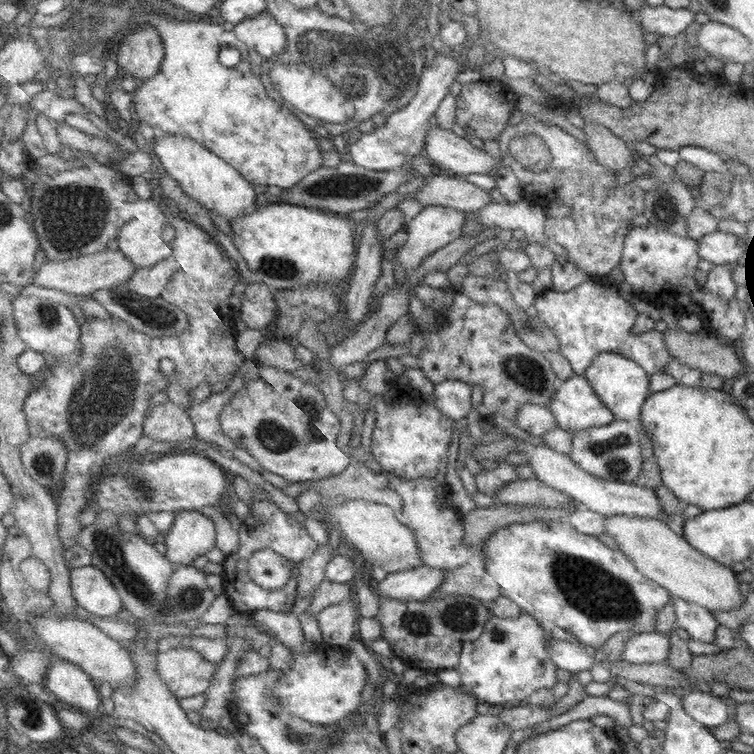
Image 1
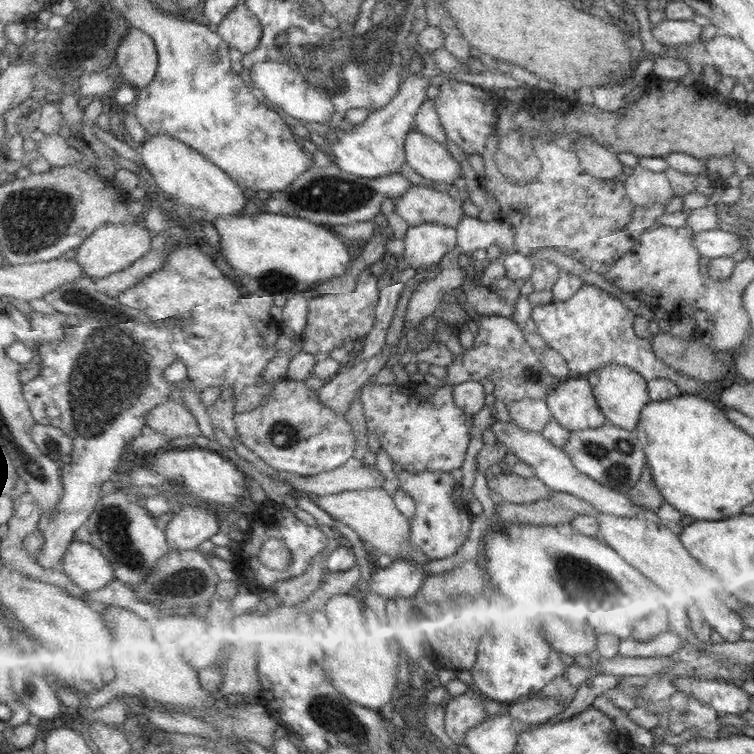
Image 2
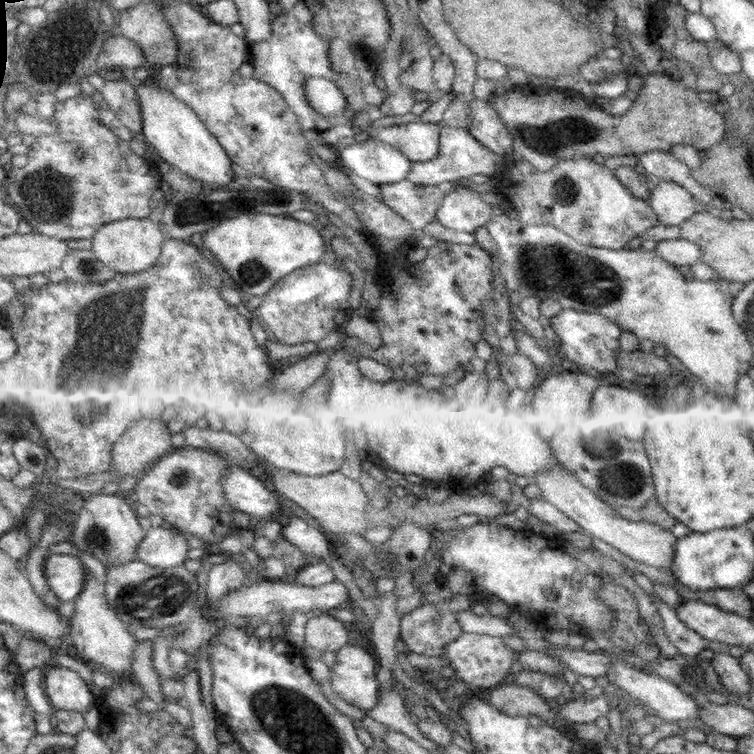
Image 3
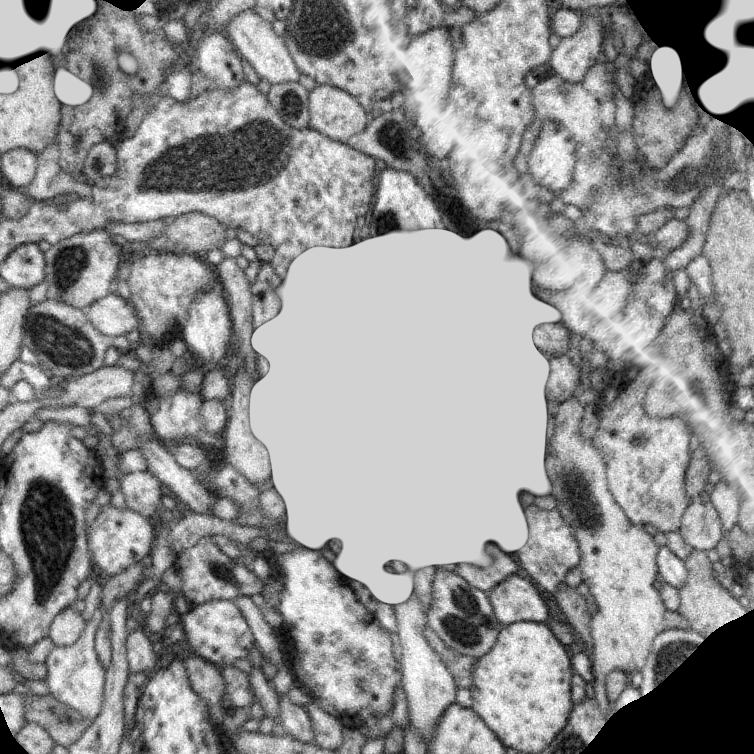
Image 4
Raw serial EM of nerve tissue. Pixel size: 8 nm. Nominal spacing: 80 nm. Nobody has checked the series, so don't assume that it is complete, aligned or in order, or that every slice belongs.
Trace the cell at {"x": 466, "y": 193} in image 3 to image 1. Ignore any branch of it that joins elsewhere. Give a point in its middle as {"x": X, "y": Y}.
{"x": 432, "y": 229}

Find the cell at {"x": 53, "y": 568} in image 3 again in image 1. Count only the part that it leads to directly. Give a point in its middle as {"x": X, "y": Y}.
{"x": 92, "y": 588}

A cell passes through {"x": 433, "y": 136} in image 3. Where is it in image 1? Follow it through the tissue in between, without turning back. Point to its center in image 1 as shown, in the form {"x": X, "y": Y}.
{"x": 447, "y": 152}

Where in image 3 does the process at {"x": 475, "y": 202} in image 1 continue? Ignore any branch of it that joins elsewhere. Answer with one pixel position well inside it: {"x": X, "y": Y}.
{"x": 421, "y": 204}

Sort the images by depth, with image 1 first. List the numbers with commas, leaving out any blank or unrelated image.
1, 2, 4, 3

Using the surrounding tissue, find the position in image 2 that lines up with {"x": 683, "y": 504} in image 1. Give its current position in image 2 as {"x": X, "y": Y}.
{"x": 684, "y": 513}

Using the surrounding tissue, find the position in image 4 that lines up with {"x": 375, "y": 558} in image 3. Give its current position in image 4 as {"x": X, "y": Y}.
{"x": 230, "y": 491}

